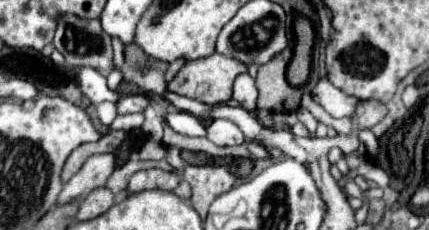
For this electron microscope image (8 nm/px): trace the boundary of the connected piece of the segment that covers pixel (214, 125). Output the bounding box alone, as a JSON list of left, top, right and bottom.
[208,119,244,147]

